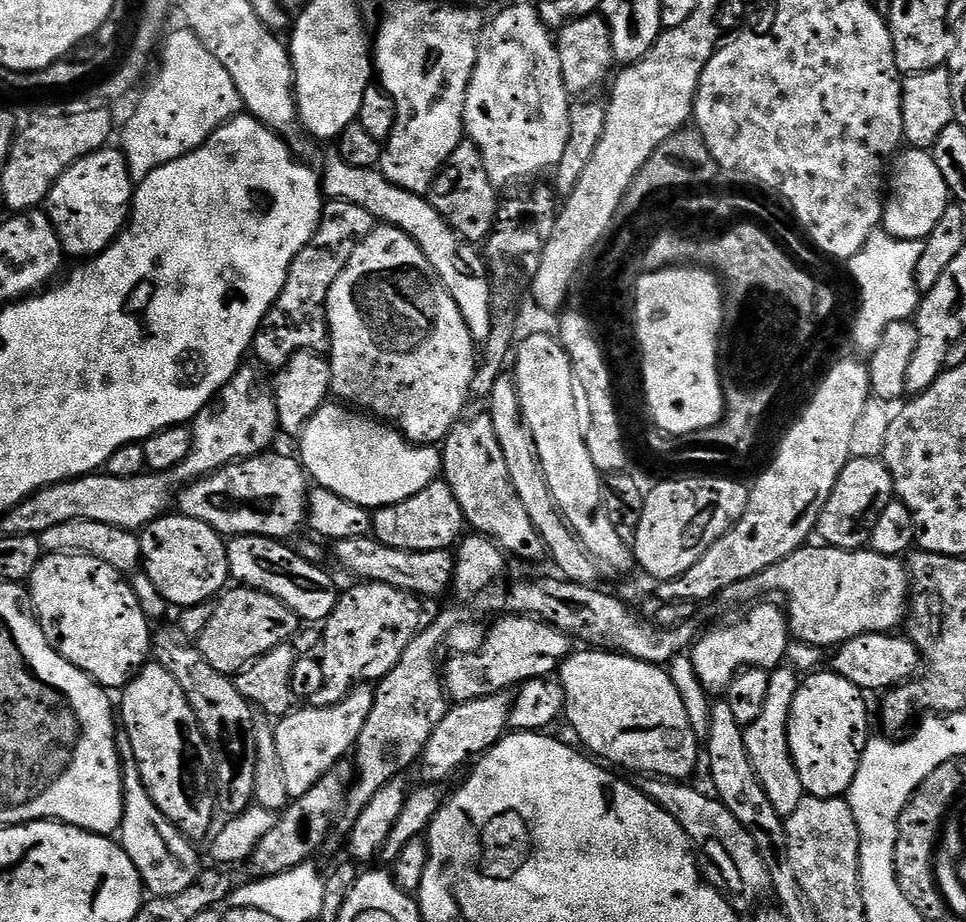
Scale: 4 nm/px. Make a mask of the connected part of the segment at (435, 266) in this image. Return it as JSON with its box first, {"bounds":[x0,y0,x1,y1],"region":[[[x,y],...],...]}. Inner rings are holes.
{"bounds":[322,154,492,345],"region":[[[339,154],[332,157],[322,168],[322,192],[328,200],[345,200],[354,206],[362,206],[381,225],[400,228],[426,254],[426,258],[443,286],[454,298],[466,330],[470,330],[477,345],[487,344],[492,333],[492,290],[484,277],[486,260],[475,243],[459,236],[447,220],[442,218],[423,195],[395,188],[376,168],[355,168],[350,166]]]}

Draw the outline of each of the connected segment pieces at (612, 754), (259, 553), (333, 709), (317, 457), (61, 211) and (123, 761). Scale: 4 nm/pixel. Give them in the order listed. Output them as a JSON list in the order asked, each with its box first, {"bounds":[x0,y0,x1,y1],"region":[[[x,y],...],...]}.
[{"bounds":[558,650,702,782],"region":[[[576,650],[560,665],[558,679],[564,688],[564,716],[572,723],[577,738],[593,757],[609,765],[617,764],[612,765],[617,769],[644,772],[640,774],[648,778],[677,782],[687,781],[696,763],[699,760],[701,763],[702,748],[690,726],[690,718],[686,718],[686,706],[682,706],[680,692],[663,667],[635,660],[619,652]]]},{"bounds":[227,536,341,622],"region":[[[234,536],[227,541],[227,545],[228,570],[231,579],[237,585],[253,588],[278,598],[283,604],[290,606],[290,610],[294,610],[294,614],[299,616],[301,621],[317,620],[317,622],[323,622],[327,620],[336,603],[340,601],[341,589],[336,588],[331,574],[323,572],[319,568],[321,566],[319,563],[307,560],[306,557],[300,555],[295,547],[287,548],[289,545],[285,541],[271,540],[268,536]]]},{"bounds":[275,686,376,797],"region":[[[357,686],[345,700],[334,706],[297,707],[275,721],[278,758],[282,762],[289,797],[306,794],[306,790],[310,790],[310,786],[314,786],[314,782],[326,774],[326,770],[333,768],[355,749],[362,734],[362,726],[366,726],[366,718],[370,718],[375,701],[376,694],[371,687]]]},{"bounds":[298,402,442,510],"region":[[[340,402],[320,407],[318,414],[310,418],[300,433],[298,443],[298,459],[319,487],[369,510],[397,504],[426,490],[442,472],[439,447],[411,444],[391,424],[361,414]]]},{"bounds":[46,147,134,258],"region":[[[102,147],[70,165],[62,174],[62,178],[58,178],[58,182],[54,182],[54,186],[48,191],[46,201],[48,221],[52,223],[52,229],[55,230],[60,239],[60,244],[64,247],[65,253],[69,257],[84,256],[83,258],[91,258],[97,252],[103,252],[124,230],[126,219],[132,207],[133,195],[134,181],[128,172],[128,164],[124,161],[124,154],[119,147]]]},{"bounds":[116,734,202,896],"region":[[[120,734],[116,737],[120,769],[122,770],[122,822],[118,833],[118,843],[126,850],[130,862],[134,862],[134,870],[138,870],[140,880],[145,889],[153,896],[174,896],[188,889],[202,871],[200,856],[196,853],[197,845],[182,835],[154,806],[154,798],[146,790],[142,782],[142,774],[138,774],[138,762],[134,758],[134,750],[130,746],[130,738]]]}]

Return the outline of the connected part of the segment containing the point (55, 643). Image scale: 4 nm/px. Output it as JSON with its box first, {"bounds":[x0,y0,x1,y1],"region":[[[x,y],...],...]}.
{"bounds":[30,552,153,690],"region":[[[74,552],[41,555],[30,577],[36,621],[50,646],[105,690],[123,690],[149,663],[153,629],[125,573],[93,556]]]}

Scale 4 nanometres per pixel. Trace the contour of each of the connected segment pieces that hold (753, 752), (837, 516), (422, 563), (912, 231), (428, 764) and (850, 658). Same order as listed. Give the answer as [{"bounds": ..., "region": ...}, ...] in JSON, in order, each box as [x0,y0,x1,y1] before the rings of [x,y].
[{"bounds":[744,666,806,818],"region":[[[791,666],[771,669],[766,707],[763,708],[762,715],[744,729],[746,754],[750,754],[750,766],[754,766],[754,774],[758,774],[758,782],[762,782],[762,790],[766,790],[766,798],[770,798],[774,810],[778,810],[782,818],[794,814],[794,810],[798,810],[798,802],[802,802],[806,795],[802,778],[798,778],[798,766],[794,766],[794,758],[790,754],[788,737],[790,706],[794,702],[794,694],[801,683],[801,677]]]},{"bounds":[815,456,895,549],"region":[[[853,456],[846,462],[842,474],[838,474],[838,482],[834,482],[834,490],[830,490],[830,498],[826,498],[826,506],[822,506],[815,535],[821,536],[824,539],[821,541],[830,548],[863,549],[871,541],[874,526],[878,526],[878,518],[881,517],[882,510],[890,506],[895,496],[894,478],[883,459]]]},{"bounds":[335,535,456,598],"region":[[[371,535],[335,541],[336,560],[357,581],[394,586],[417,598],[444,596],[454,584],[456,562],[448,550],[394,550]]]},{"bounds":[882,147,950,240],"region":[[[909,147],[907,151],[904,157],[899,157],[901,160],[896,173],[890,176],[882,228],[899,240],[924,240],[930,230],[938,226],[938,218],[946,214],[950,197],[946,178],[942,178],[942,170],[938,170],[938,162],[934,162],[931,151],[914,147]]]},{"bounds":[418,691,513,785],"region":[[[506,691],[470,702],[453,703],[442,722],[438,722],[434,734],[430,734],[430,742],[426,742],[424,753],[420,756],[418,769],[421,781],[424,784],[439,785],[440,780],[454,775],[467,760],[475,761],[495,746],[509,731],[508,719],[513,699],[513,693]]]},{"bounds":[830,632,922,694],"region":[[[867,632],[865,636],[855,636],[853,640],[839,645],[835,649],[834,655],[836,657],[830,664],[831,671],[850,682],[854,682],[854,686],[858,686],[868,694],[876,691],[879,693],[881,690],[891,690],[898,684],[906,684],[922,668],[922,657],[919,650],[904,634]]]}]

